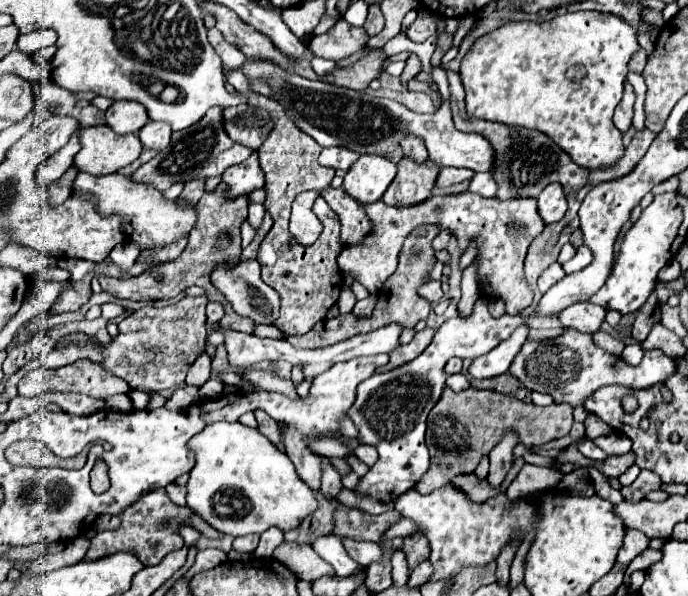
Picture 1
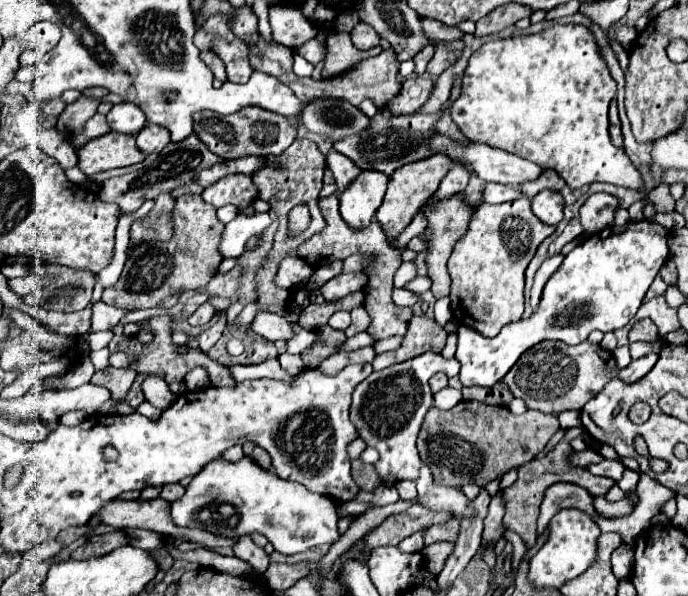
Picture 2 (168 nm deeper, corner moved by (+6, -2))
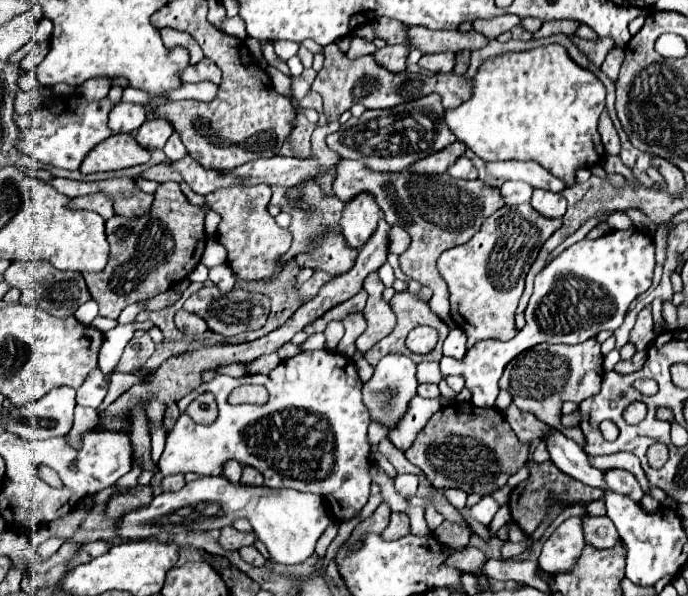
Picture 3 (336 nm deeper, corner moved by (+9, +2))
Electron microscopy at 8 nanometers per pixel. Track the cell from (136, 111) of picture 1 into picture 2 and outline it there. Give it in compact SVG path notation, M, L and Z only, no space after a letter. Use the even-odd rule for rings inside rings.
M118 103L110 109L110 113L106 115L108 125L112 131L118 133L132 133L136 135L144 125L146 125L146 117L142 115L142 109L136 107L134 103Z

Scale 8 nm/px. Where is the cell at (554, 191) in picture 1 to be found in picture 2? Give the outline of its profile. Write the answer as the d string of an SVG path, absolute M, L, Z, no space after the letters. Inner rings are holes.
M544 189L532 199L532 213L544 223L544 225L558 225L562 221L562 209L564 199L560 193Z

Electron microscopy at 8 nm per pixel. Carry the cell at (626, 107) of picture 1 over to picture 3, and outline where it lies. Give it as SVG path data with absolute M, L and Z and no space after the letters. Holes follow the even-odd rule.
M603 111L603 115L599 117L599 135L603 139L603 147L607 151L607 155L617 155L619 153L619 137L617 137L617 131L607 115L607 111Z

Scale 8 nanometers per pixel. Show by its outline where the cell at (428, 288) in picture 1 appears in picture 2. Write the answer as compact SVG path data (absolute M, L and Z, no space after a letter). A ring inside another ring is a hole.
M394 289L392 293L394 303L398 303L400 307L412 307L414 303L420 303L420 295L408 291L408 289Z

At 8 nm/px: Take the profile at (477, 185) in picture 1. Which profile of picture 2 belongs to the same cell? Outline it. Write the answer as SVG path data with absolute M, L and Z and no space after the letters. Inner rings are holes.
M486 183L484 187L484 201L486 203L504 203L504 201L514 201L522 195L518 187L510 185L500 185L500 183Z

